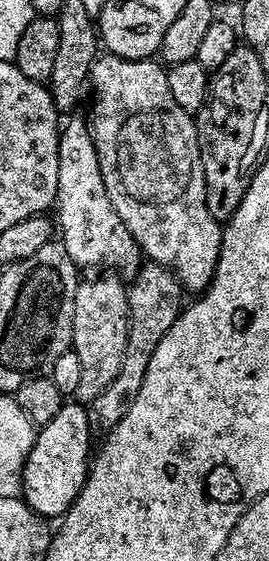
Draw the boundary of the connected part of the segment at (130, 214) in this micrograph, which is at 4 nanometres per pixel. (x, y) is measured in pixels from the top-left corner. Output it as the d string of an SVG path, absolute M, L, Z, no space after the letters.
M110 55L100 56L91 69L89 85L93 93L95 89L95 102L91 105L91 117L89 116L91 138L95 144L97 159L101 167L101 179L105 179L105 191L109 191L109 203L113 203L117 215L121 215L125 227L129 227L129 231L133 235L133 239L138 243L140 250L142 250L146 256L148 253L148 255L151 256L148 258L150 258L154 264L163 265L167 269L173 269L175 271L175 278L183 284L184 290L186 290L188 294L202 294L207 286L211 284L211 280L215 274L217 259L221 251L223 225L216 217L209 215L209 207L205 203L205 171L201 163L199 136L195 130L195 121L193 120L192 114L186 113L181 107L177 107L177 103L169 91L167 69L155 59L134 61L133 59L125 59L124 57L112 57Z

